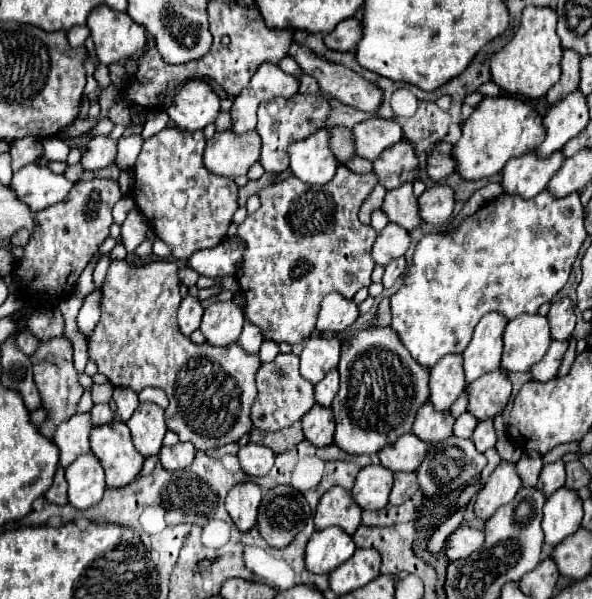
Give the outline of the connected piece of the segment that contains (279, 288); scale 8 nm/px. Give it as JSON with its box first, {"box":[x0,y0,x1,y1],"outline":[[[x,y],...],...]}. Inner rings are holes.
{"box":[235,165,377,345],"outline":[[[339,165],[335,177],[325,185],[309,185],[291,175],[285,181],[267,185],[259,191],[261,207],[253,215],[247,215],[247,219],[237,227],[237,237],[245,241],[245,253],[235,275],[241,293],[245,295],[245,319],[259,327],[263,339],[295,345],[307,339],[315,329],[317,311],[325,295],[337,291],[343,297],[353,299],[361,287],[371,285],[371,273],[375,267],[371,247],[377,233],[371,225],[361,225],[357,213],[375,185],[377,177],[373,177],[373,173],[357,175],[345,165]]]}

